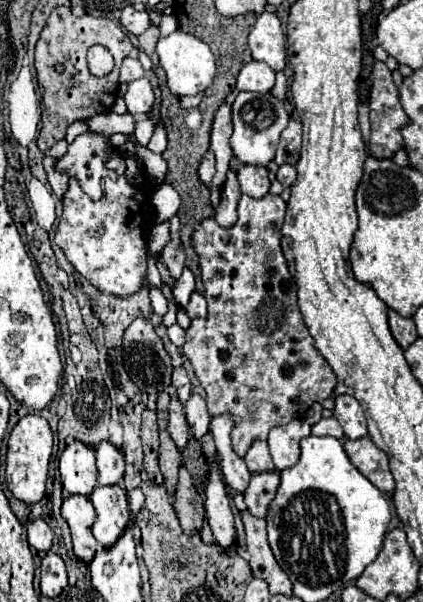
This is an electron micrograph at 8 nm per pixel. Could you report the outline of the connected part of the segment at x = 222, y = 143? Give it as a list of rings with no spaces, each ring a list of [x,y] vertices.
[[[221,104],[215,120],[213,120],[213,130],[211,130],[211,150],[215,152],[217,158],[217,174],[213,176],[211,182],[211,204],[217,206],[219,202],[219,190],[225,182],[225,172],[229,170],[229,160],[233,156],[229,138],[233,132],[233,122],[231,122],[231,104]]]

